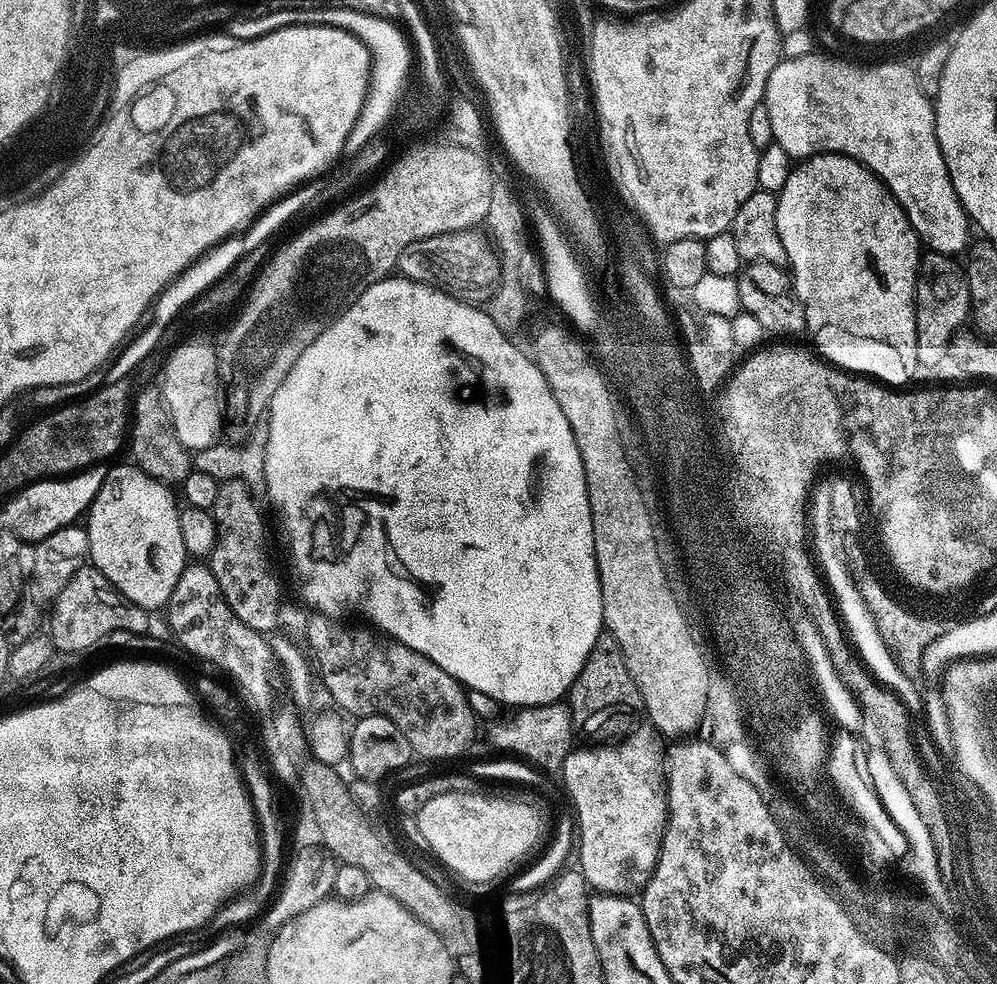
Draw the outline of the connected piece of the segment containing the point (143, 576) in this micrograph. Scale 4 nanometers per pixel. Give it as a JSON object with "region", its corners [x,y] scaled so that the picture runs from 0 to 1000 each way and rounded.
{"region":[[[113,471],[108,477],[101,497],[86,519],[88,538],[87,568],[91,576],[97,577],[124,609],[145,620],[163,619],[175,600],[175,591],[183,583],[187,562],[183,555],[183,538],[179,536],[181,516],[173,505],[174,498],[168,491],[155,488],[135,471]]]}

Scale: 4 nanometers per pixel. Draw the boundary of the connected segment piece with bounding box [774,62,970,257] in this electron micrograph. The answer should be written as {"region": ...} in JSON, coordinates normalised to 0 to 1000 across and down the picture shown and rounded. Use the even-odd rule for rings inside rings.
{"region":[[[877,63],[877,71],[870,69],[870,71],[863,71],[863,73],[824,73],[824,87],[818,87],[818,91],[816,91],[816,108],[818,108],[816,112],[812,112],[814,104],[810,102],[810,138],[808,138],[808,142],[777,142],[776,145],[784,148],[784,152],[788,152],[788,157],[792,157],[796,161],[819,159],[821,154],[844,154],[847,159],[857,161],[862,167],[867,167],[895,194],[895,200],[905,209],[913,230],[917,230],[919,239],[923,241],[924,249],[936,256],[945,256],[948,260],[958,261],[959,256],[966,257],[973,247],[973,239],[971,240],[973,225],[971,216],[968,215],[965,205],[953,185],[953,177],[949,173],[949,165],[945,161],[945,152],[941,148],[939,111],[936,103],[934,101],[930,102],[929,108],[917,108],[917,89],[915,87],[917,87],[918,81],[919,74],[912,66],[910,69],[907,65],[887,65],[887,63]]]}

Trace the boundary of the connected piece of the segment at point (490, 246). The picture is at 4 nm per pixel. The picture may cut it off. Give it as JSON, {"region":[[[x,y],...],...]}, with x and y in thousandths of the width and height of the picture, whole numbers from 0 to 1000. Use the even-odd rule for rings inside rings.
{"region":[[[469,232],[411,246],[401,259],[400,279],[431,289],[434,293],[444,293],[471,309],[489,307],[503,288],[504,265],[494,245],[486,240],[477,232]]]}

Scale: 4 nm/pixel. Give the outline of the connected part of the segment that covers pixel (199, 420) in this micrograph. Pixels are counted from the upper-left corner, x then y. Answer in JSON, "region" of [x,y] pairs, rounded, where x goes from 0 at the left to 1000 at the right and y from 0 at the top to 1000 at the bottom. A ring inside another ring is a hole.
{"region":[[[189,346],[170,360],[164,372],[162,393],[171,425],[174,426],[175,437],[179,441],[179,448],[194,460],[199,460],[218,450],[222,446],[221,434],[225,431],[225,411],[221,408],[221,382],[217,379],[217,366],[213,363],[212,352],[205,346]]]}

